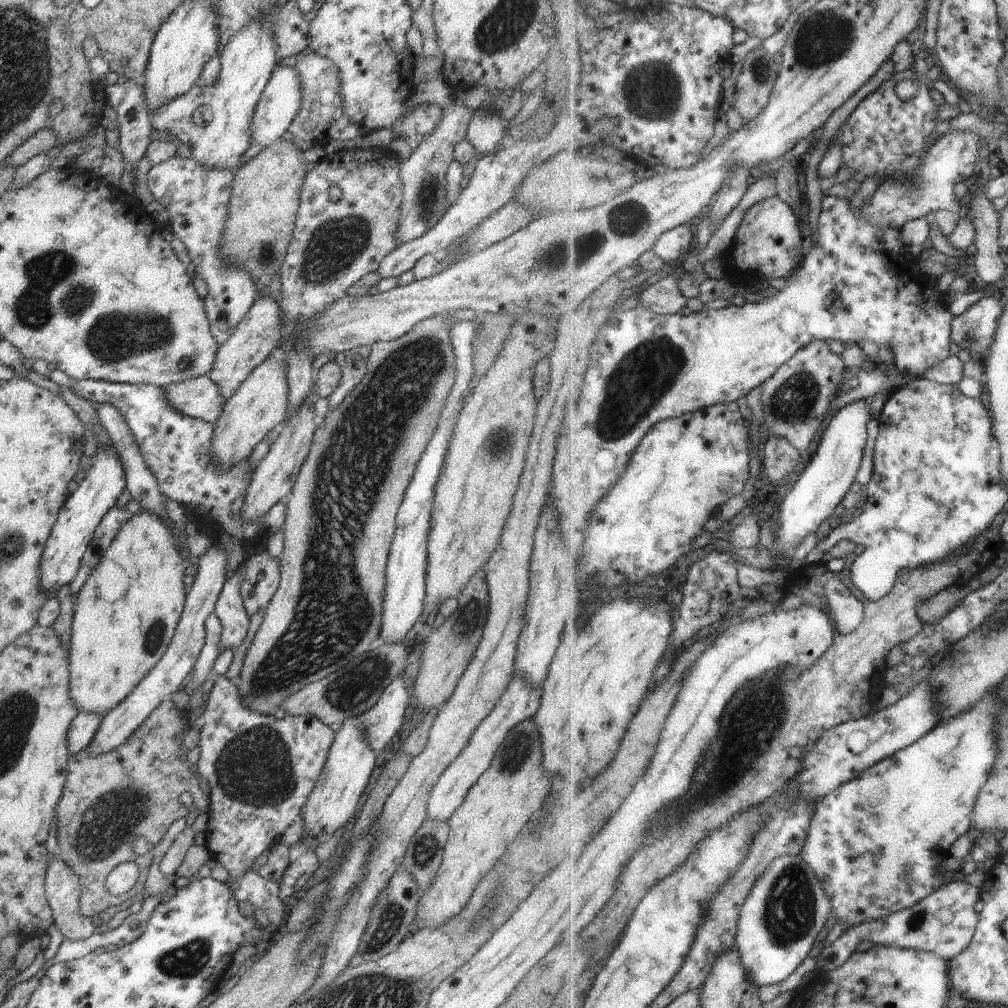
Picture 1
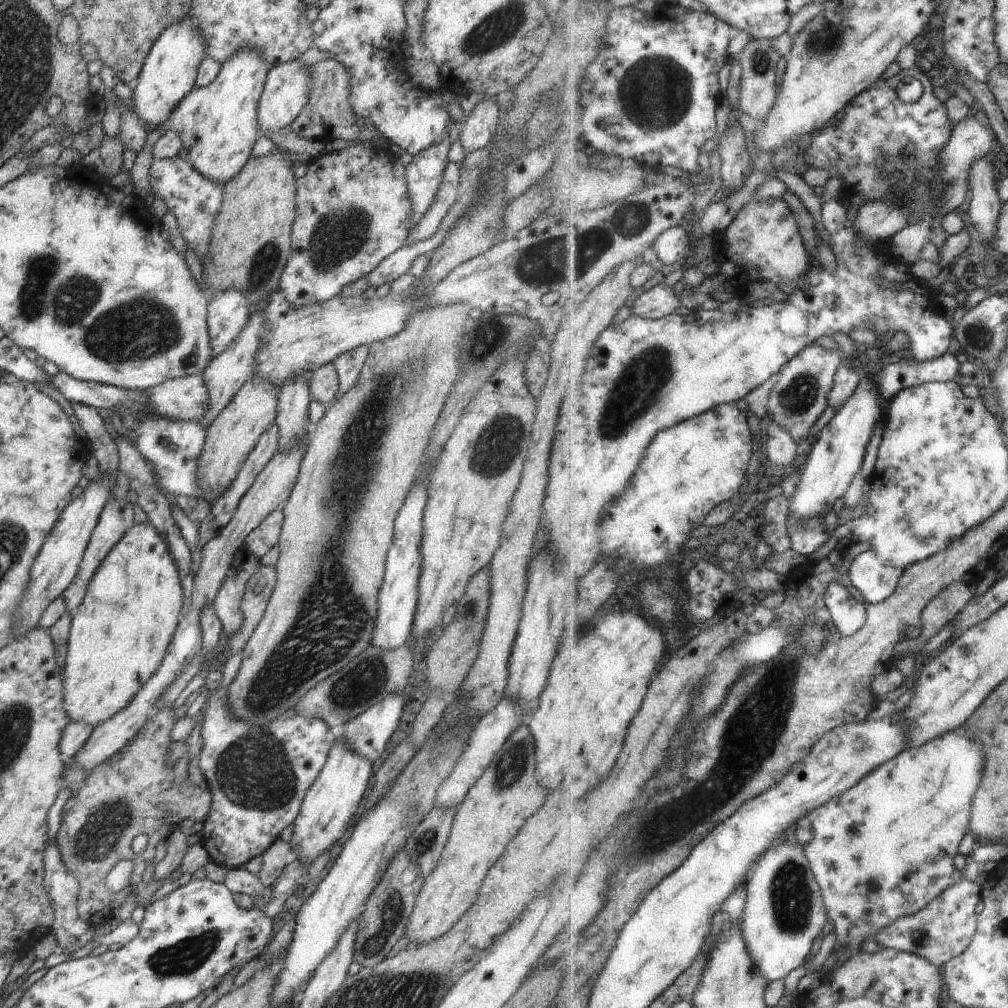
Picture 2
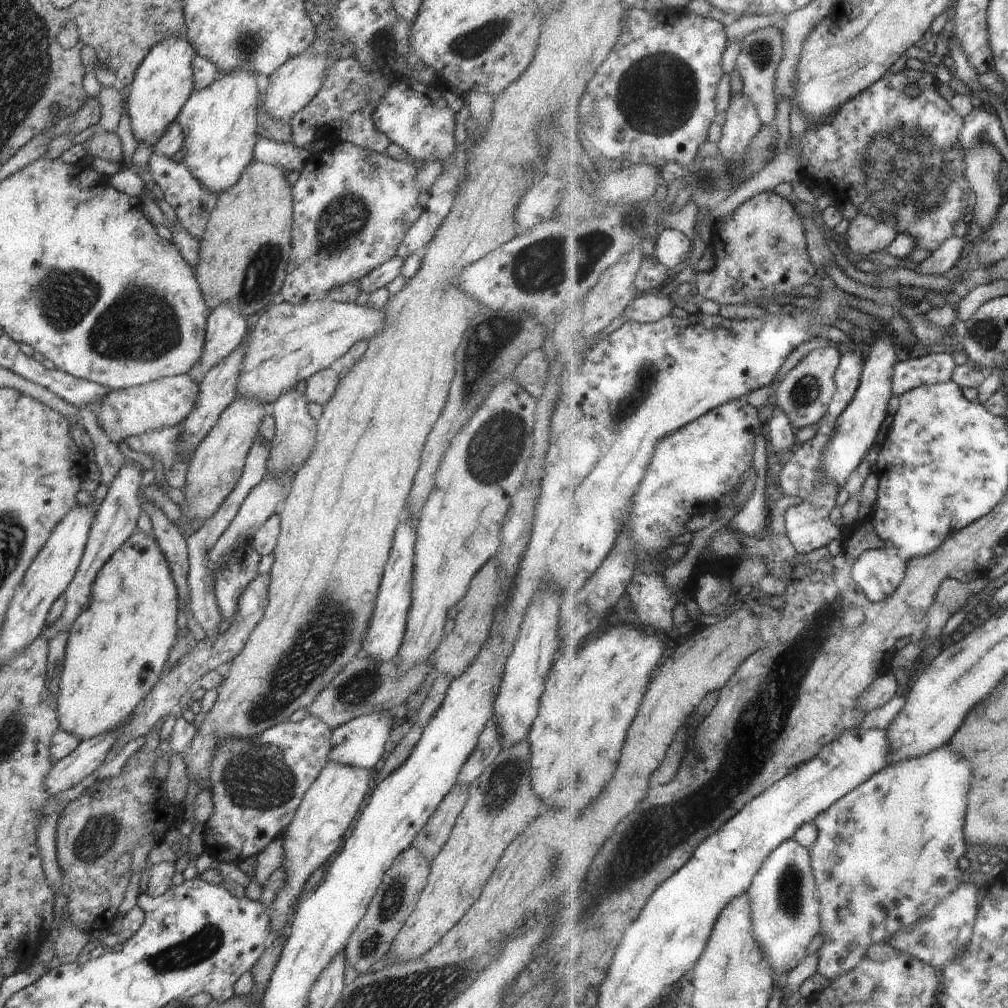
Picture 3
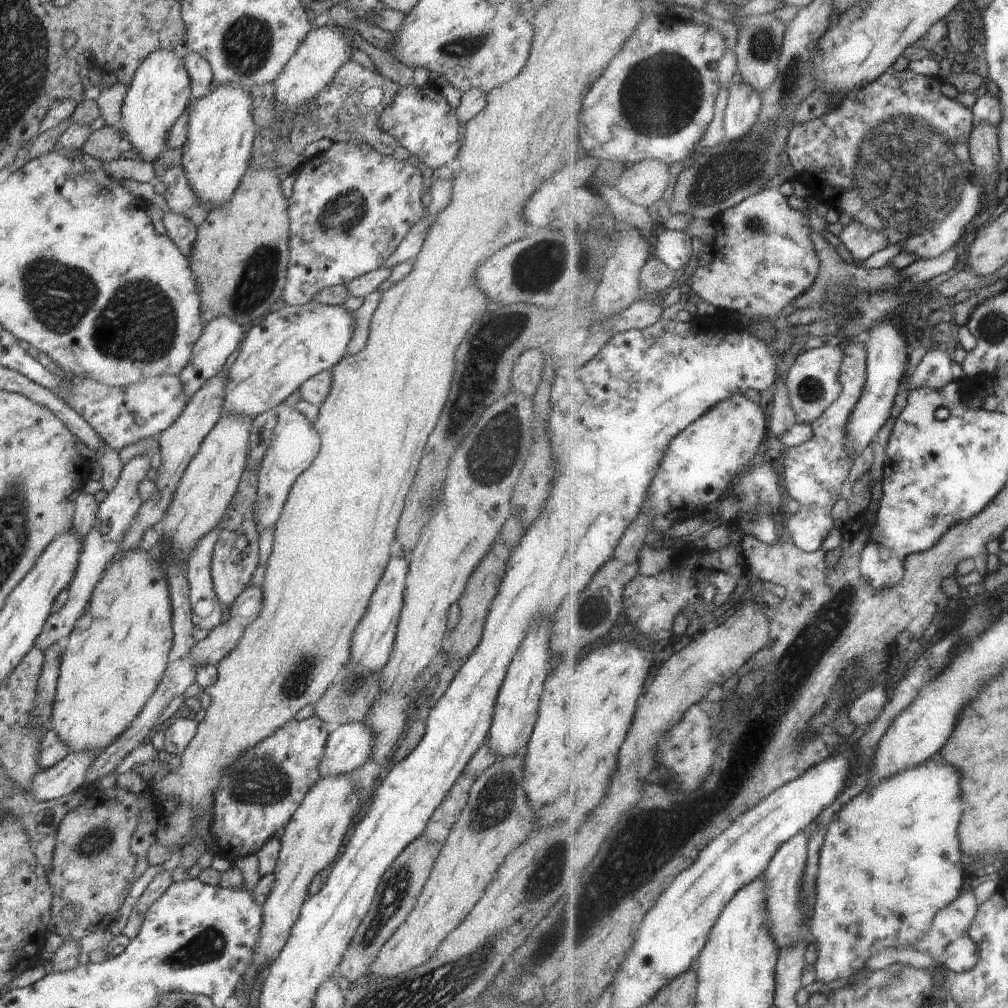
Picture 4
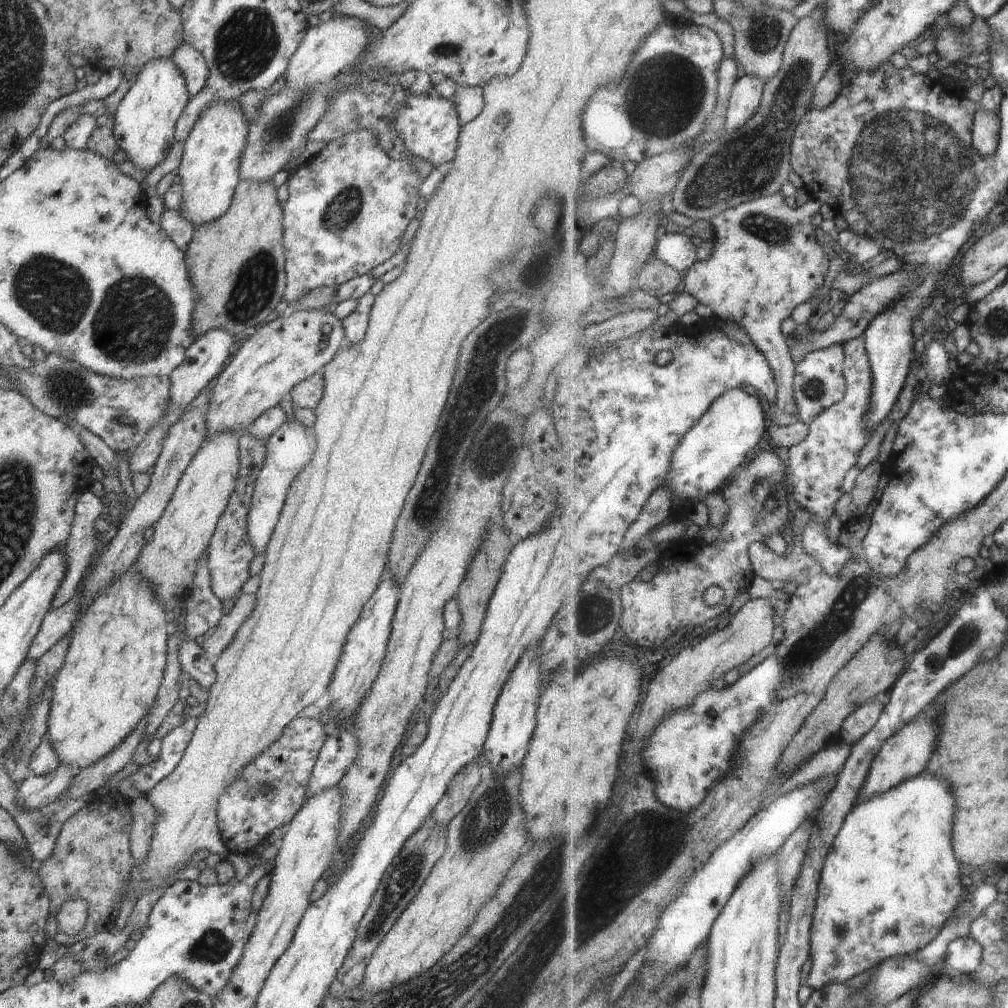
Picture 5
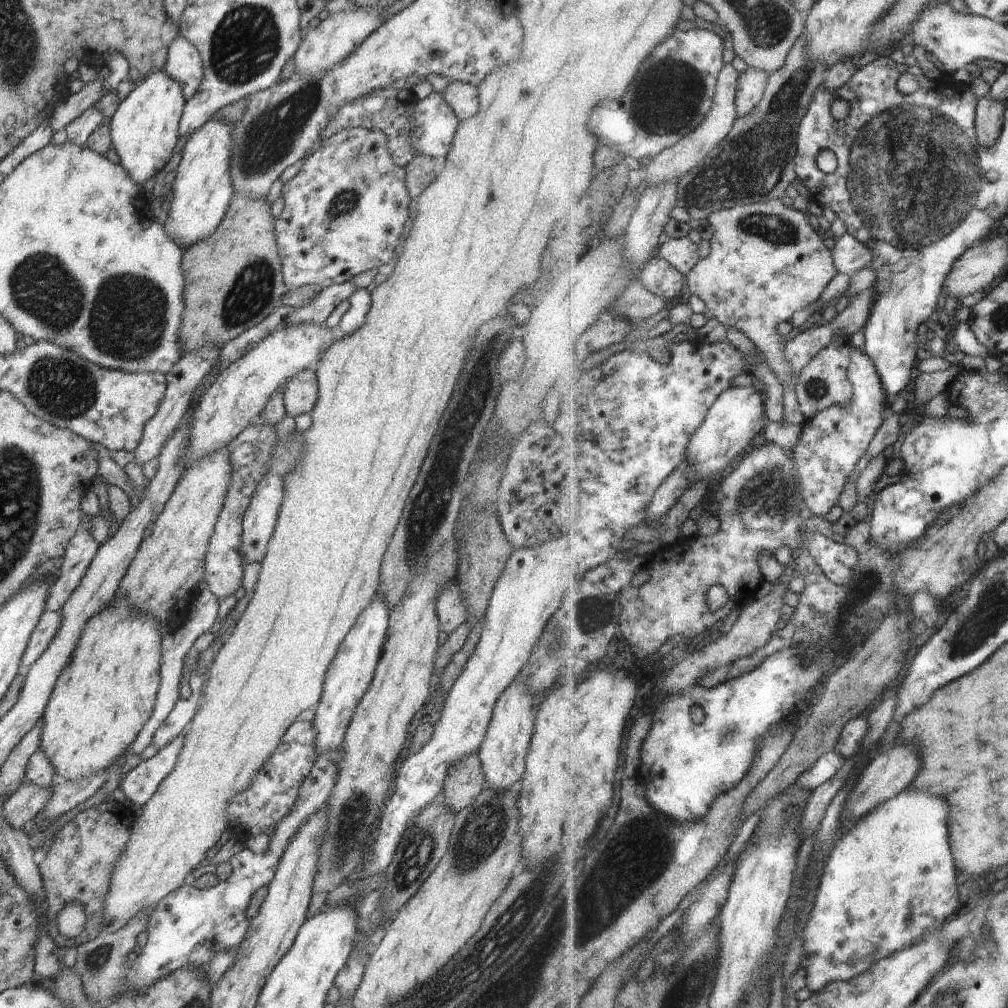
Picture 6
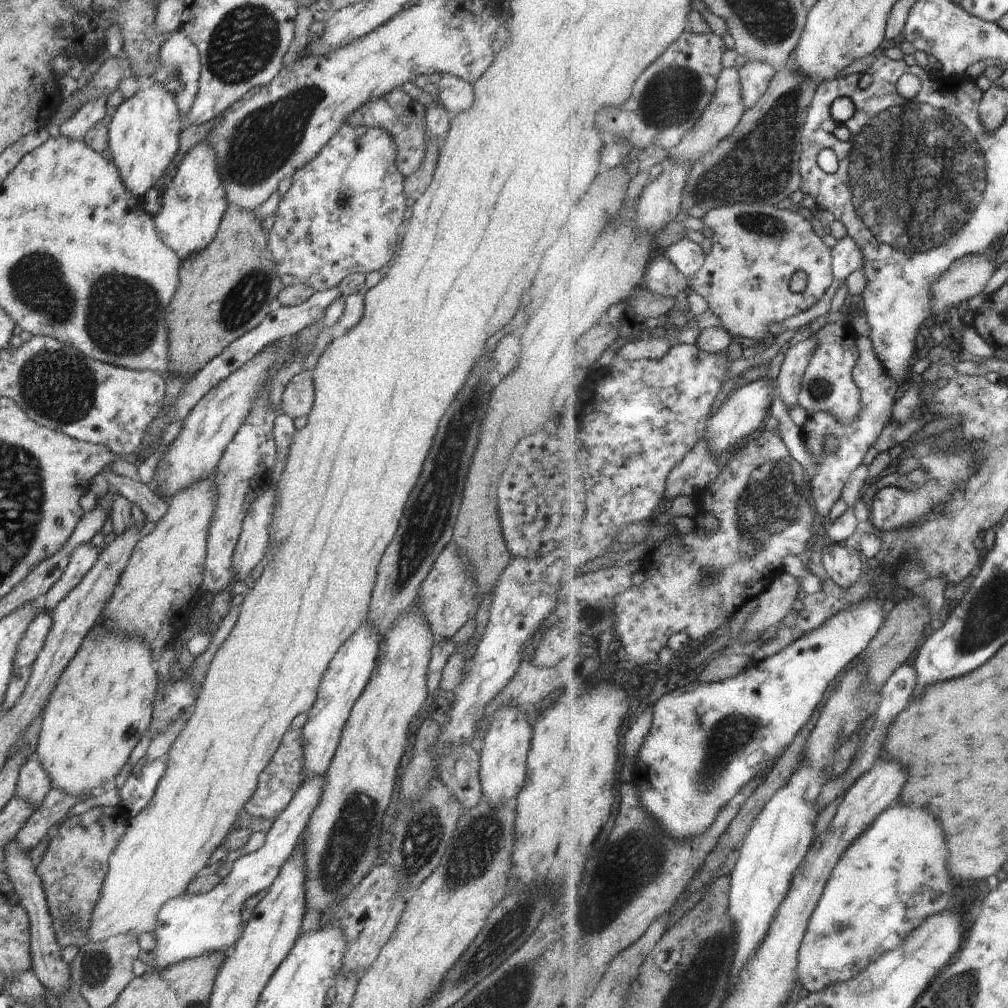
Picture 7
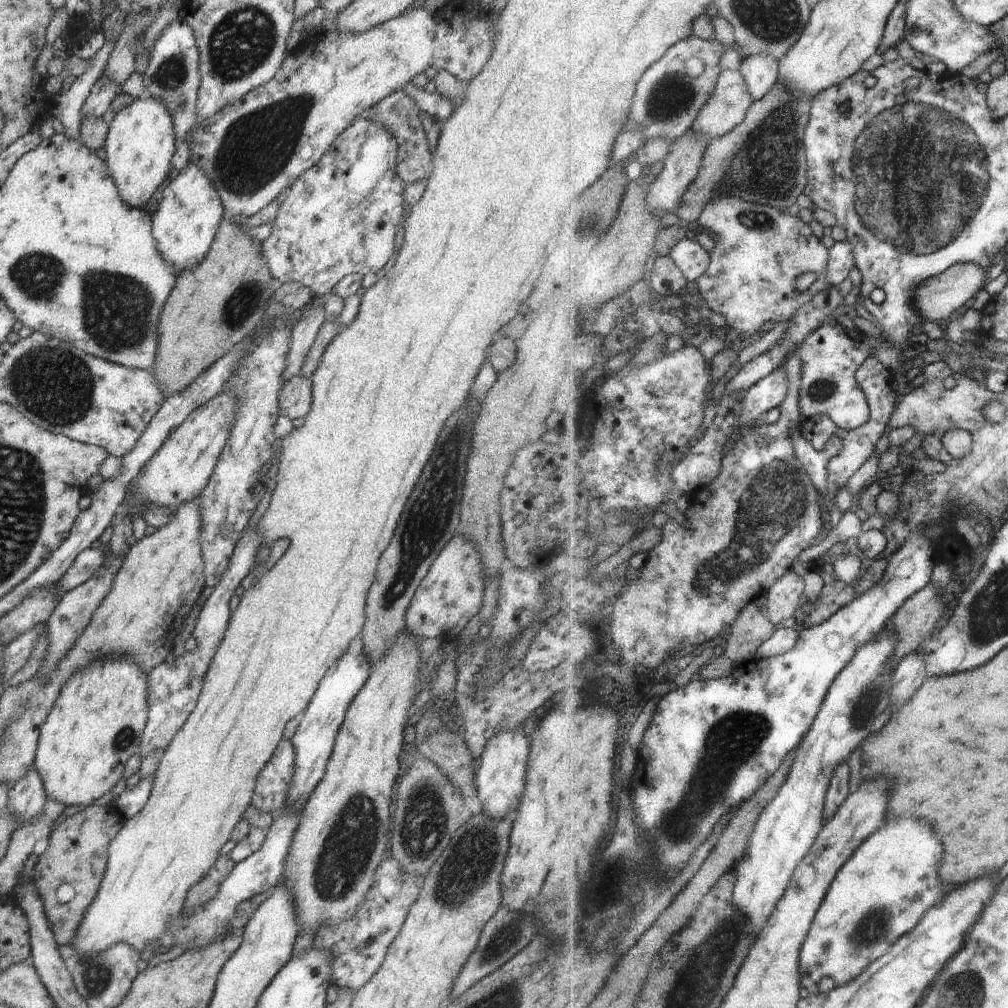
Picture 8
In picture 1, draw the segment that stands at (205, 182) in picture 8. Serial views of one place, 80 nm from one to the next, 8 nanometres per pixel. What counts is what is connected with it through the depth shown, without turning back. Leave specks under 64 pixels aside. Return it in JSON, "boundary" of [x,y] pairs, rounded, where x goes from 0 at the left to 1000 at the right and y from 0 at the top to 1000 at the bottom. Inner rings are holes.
{"boundary":[[[246,20],[242,28],[228,38],[216,58],[219,69],[216,80],[210,85],[193,84],[188,91],[169,99],[150,112],[151,127],[175,134],[178,143],[190,146],[189,156],[202,163],[202,167],[230,169],[237,167],[238,157],[248,147],[248,121],[252,116],[254,103],[266,84],[270,71],[277,61],[274,58],[274,38],[266,20]]]}

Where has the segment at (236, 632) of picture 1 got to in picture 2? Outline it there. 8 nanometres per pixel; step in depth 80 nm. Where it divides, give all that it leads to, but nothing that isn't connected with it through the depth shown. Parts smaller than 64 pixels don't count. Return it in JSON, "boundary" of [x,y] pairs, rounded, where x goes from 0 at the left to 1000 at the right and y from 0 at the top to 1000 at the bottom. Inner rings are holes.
{"boundary":[[[241,540],[233,548],[225,570],[212,592],[210,602],[226,631],[239,624],[241,616],[239,595],[243,589],[243,583],[257,560],[257,554]]]}

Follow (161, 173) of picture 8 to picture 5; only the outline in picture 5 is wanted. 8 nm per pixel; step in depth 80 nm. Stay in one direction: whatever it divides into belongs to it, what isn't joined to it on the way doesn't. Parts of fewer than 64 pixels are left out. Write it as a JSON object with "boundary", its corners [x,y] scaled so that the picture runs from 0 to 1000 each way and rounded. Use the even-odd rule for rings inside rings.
{"boundary":[[[157,59],[144,63],[108,122],[116,147],[125,151],[125,160],[137,168],[150,170],[165,157],[175,140],[174,125],[188,96],[183,76],[169,59]]]}

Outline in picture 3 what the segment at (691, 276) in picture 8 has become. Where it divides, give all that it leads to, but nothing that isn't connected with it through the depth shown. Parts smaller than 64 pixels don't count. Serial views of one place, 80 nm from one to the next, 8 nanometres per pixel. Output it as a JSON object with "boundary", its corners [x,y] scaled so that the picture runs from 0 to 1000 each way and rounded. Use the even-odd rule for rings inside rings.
{"boundary":[[[661,226],[655,234],[651,235],[649,253],[663,266],[671,266],[679,258],[685,257],[688,250],[687,239],[682,231]]]}

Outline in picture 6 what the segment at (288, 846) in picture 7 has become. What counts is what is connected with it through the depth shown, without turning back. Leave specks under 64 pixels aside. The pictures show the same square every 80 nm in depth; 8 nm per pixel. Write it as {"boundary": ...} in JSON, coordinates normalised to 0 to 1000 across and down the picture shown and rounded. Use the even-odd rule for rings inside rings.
{"boundary":[[[337,740],[333,745],[315,750],[307,769],[299,778],[296,792],[289,806],[283,808],[282,812],[273,817],[273,825],[261,846],[252,846],[244,841],[227,851],[230,866],[225,873],[200,883],[191,880],[187,873],[177,883],[159,893],[146,915],[145,938],[133,956],[129,955],[124,980],[119,985],[126,983],[127,979],[134,981],[146,979],[162,968],[167,968],[167,965],[185,957],[194,959],[209,980],[217,975],[219,968],[235,949],[236,939],[247,922],[248,912],[245,911],[243,903],[246,901],[250,888],[257,881],[266,879],[272,871],[277,853],[288,832],[312,807],[324,798],[334,771],[334,758],[339,747],[340,743]]]}

